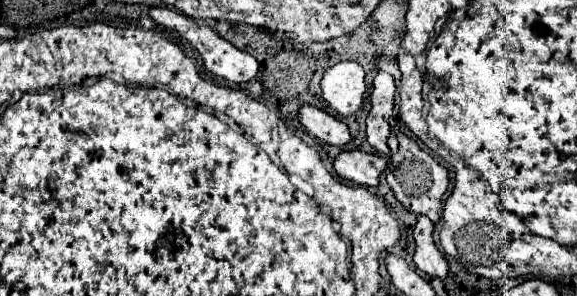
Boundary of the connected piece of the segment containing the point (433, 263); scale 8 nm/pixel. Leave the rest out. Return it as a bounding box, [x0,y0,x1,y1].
[413,215,447,279]

